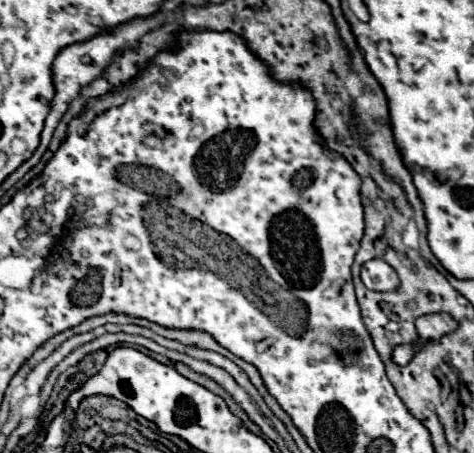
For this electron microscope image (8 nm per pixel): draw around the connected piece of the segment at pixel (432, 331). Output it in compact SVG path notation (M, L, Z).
M427 314L417 318L417 332L423 342L441 338L443 334L455 330L457 324L449 314Z

